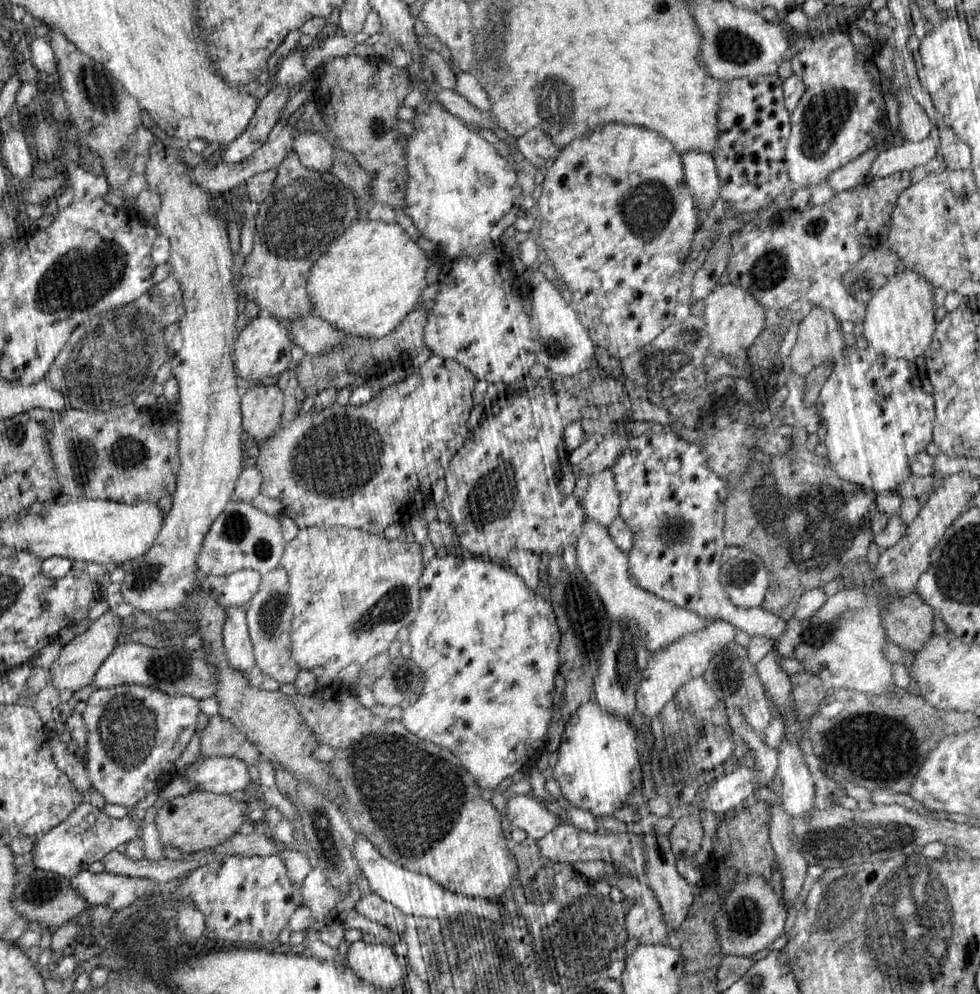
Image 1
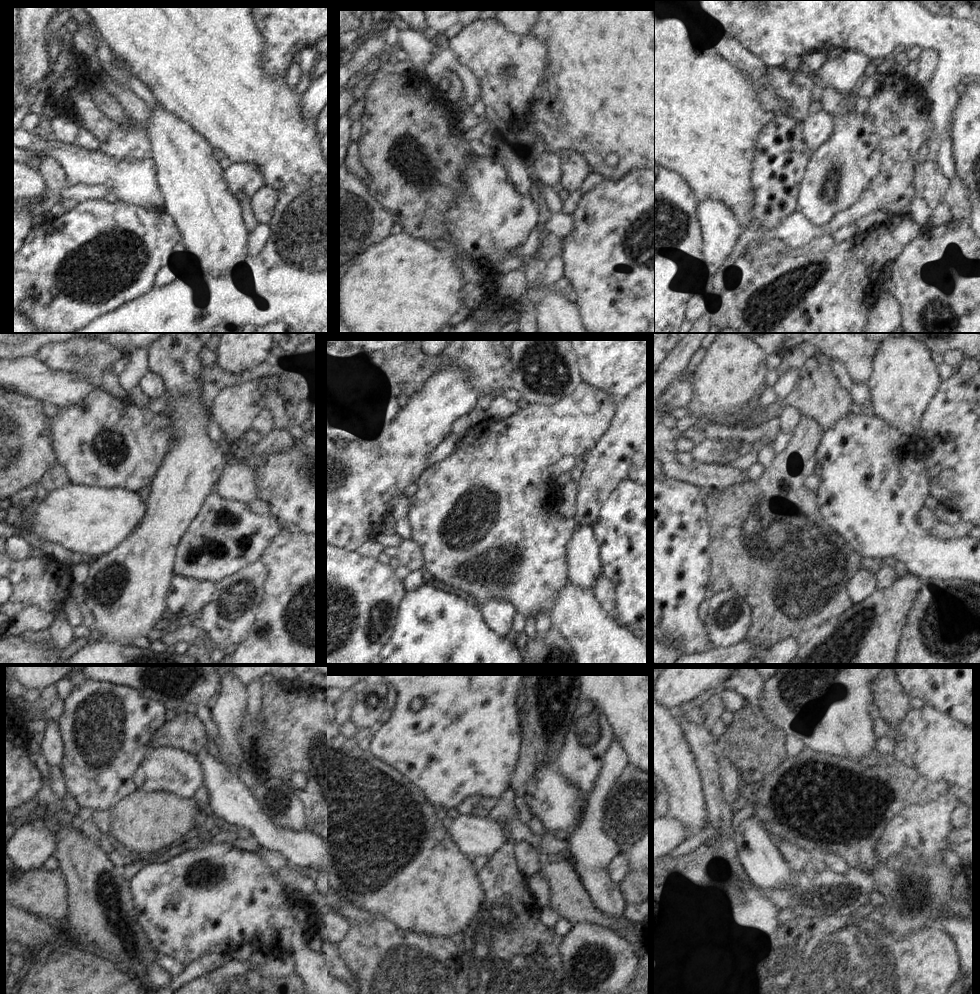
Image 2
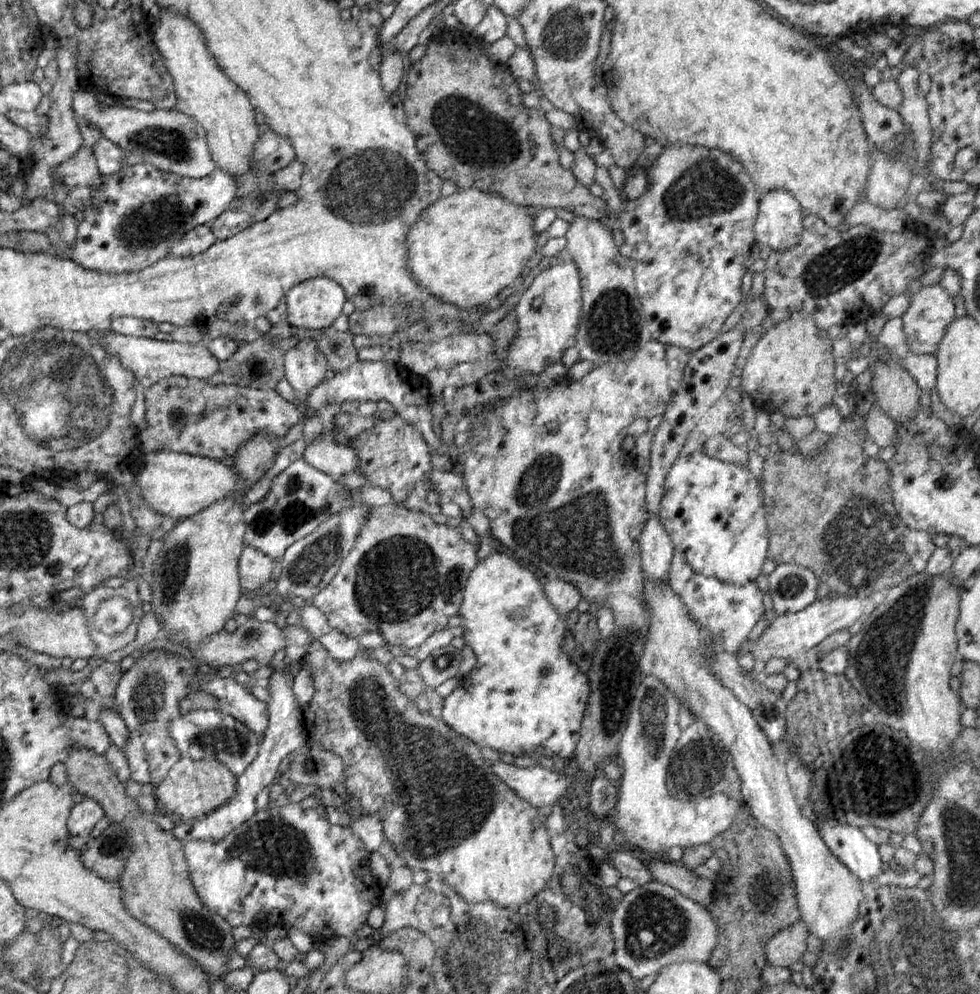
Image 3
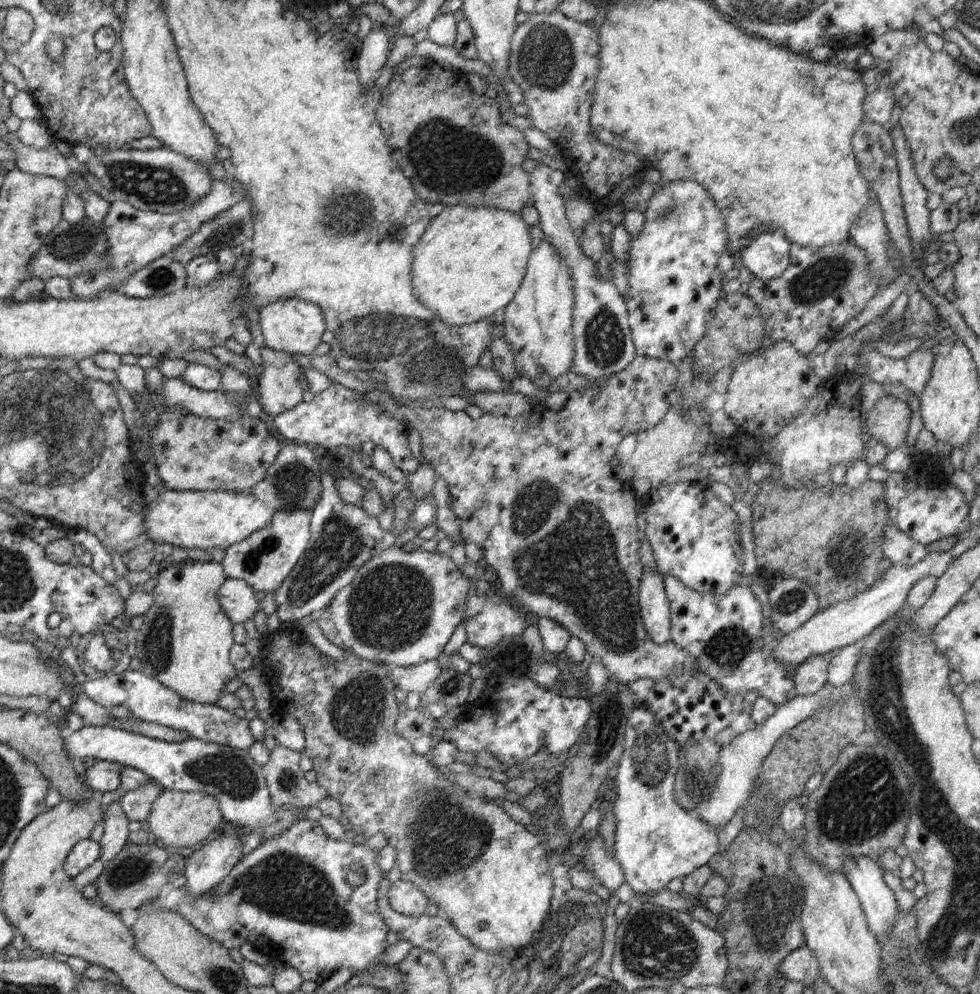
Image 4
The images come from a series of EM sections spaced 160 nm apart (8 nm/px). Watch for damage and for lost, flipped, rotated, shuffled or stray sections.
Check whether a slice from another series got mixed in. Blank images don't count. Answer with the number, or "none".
none

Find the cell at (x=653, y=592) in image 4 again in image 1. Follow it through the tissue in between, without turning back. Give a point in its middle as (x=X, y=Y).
(x=602, y=503)

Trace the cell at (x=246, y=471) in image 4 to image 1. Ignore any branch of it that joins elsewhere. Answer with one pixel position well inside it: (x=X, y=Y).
(x=124, y=455)

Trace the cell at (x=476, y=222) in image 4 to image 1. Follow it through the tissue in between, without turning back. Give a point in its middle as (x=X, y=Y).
(x=369, y=281)

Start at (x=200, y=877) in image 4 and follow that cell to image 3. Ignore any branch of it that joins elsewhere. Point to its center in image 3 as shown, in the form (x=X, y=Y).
(x=286, y=722)

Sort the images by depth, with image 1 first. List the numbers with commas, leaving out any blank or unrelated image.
1, 2, 3, 4

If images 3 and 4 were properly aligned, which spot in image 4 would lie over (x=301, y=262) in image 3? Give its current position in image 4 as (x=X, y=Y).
(x=281, y=292)

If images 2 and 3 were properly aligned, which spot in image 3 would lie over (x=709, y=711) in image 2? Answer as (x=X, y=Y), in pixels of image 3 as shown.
(x=774, y=678)

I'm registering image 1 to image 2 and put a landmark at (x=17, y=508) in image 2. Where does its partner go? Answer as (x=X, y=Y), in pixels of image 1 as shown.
(x=47, y=521)

